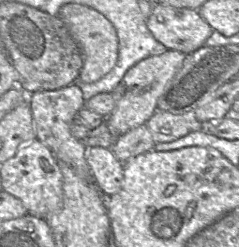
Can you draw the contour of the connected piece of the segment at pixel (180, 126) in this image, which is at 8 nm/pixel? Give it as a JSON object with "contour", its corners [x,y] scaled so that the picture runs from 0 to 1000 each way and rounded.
{"contour":[[[653,445],[615,510],[649,579],[720,575],[791,534],[854,522],[816,482],[812,457],[728,462],[686,445]]]}

